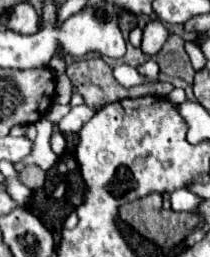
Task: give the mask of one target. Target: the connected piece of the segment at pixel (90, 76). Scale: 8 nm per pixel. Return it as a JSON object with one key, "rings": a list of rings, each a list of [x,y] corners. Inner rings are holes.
{"rings":[[[87,58],[77,60],[67,66],[67,76],[71,76],[73,90],[83,96],[89,108],[99,110],[109,102],[117,102],[123,98],[137,96],[167,96],[173,86],[169,82],[147,82],[133,88],[123,88],[115,78],[111,68],[103,62],[103,58]]]}

